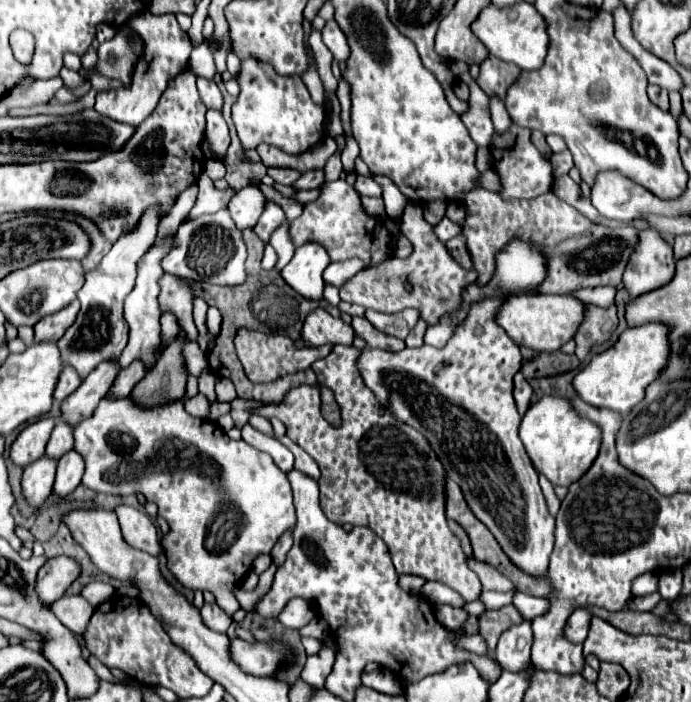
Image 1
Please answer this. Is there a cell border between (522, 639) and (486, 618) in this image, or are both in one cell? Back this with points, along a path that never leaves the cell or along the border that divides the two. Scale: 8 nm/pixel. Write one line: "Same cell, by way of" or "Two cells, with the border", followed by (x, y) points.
Two cells, with the border (492, 654), (496, 650), (500, 635), (504, 631), (510, 629), (510, 627), (513, 627), (514, 625), (519, 625), (520, 623), (523, 623), (525, 620)

